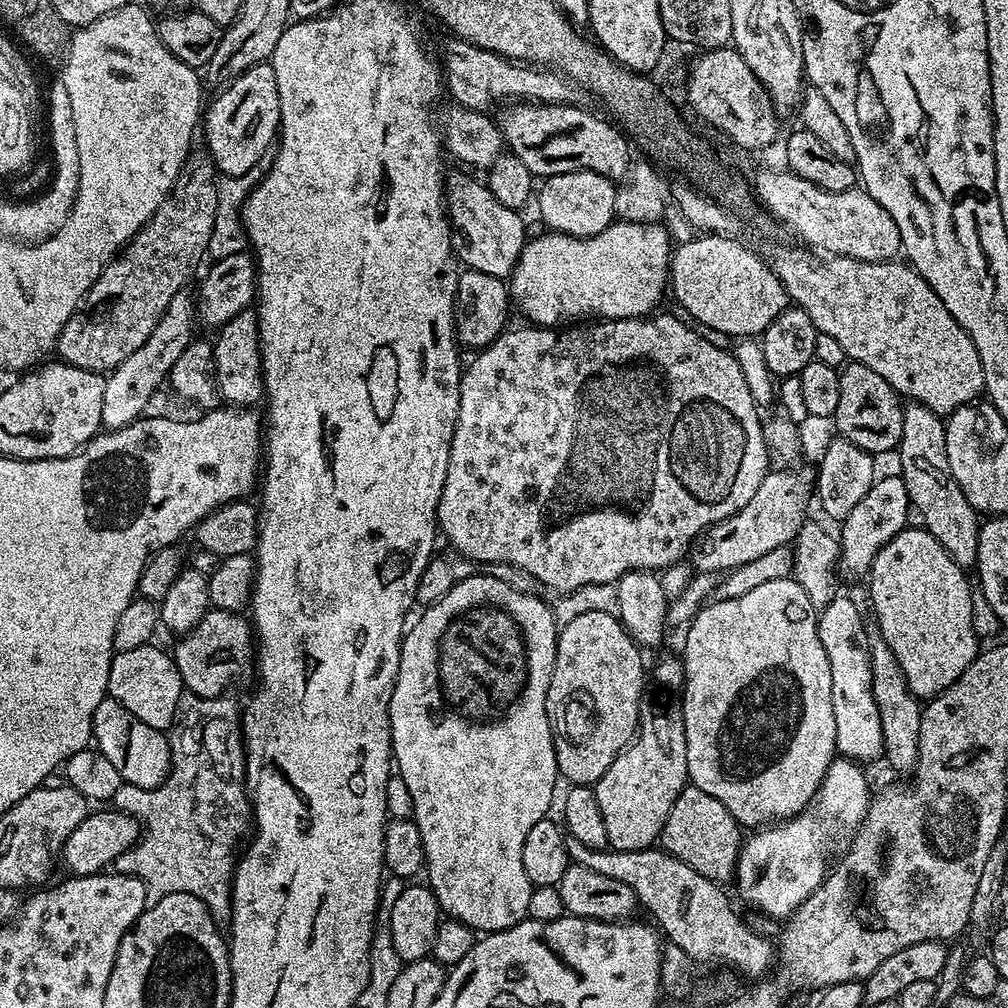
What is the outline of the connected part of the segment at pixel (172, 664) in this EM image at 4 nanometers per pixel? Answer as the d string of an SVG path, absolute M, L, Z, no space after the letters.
M151 643L138 646L138 650L117 652L112 657L110 678L108 679L108 696L116 700L134 718L154 726L154 730L167 733L177 723L178 713L182 707L180 695L186 689L175 659L160 648L152 648Z

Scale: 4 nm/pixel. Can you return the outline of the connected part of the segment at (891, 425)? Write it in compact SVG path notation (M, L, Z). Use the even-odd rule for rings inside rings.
M855 362L845 363L839 369L840 393L838 397L838 410L834 417L834 423L838 431L839 439L854 442L862 450L879 454L899 449L902 438L902 414L904 404L899 392L895 392L882 378L882 374L874 374L870 366L862 366Z

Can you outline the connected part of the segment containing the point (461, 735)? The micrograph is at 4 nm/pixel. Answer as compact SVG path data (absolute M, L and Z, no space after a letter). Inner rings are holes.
M481 574L457 579L446 598L438 598L438 602L427 605L421 611L424 613L417 618L416 625L413 628L411 625L405 631L404 639L400 642L400 665L388 711L394 768L410 789L411 819L416 823L425 848L427 887L436 895L441 913L445 917L462 922L480 934L501 932L528 919L530 894L534 886L526 878L526 869L522 866L522 842L526 842L526 834L530 834L534 822L545 819L551 813L548 811L552 808L552 795L556 792L556 780L558 781L552 723L548 721L546 710L550 674L554 674L558 627L549 601L539 600L531 594L531 591L516 590L506 582Z

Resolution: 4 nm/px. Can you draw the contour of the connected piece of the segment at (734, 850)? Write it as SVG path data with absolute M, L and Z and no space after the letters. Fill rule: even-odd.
M685 786L674 806L670 806L658 844L680 862L686 862L686 866L698 870L702 878L725 882L736 875L736 863L740 860L742 847L740 832L742 825L730 814L730 810L726 810L726 806L722 806L722 802L718 802L718 798L706 794L706 790Z

